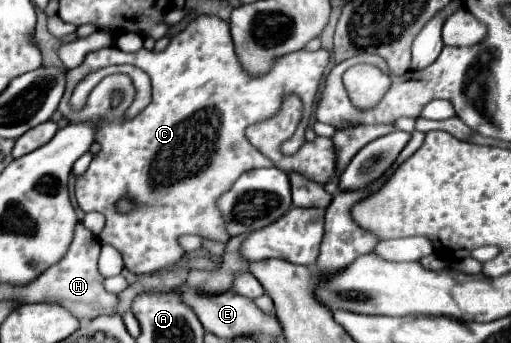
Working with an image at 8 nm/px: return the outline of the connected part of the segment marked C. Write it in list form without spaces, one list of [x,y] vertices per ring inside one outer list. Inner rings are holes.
[[[197,16],[181,34],[171,38],[171,44],[163,52],[149,52],[141,48],[135,54],[123,54],[115,46],[91,52],[81,66],[67,72],[67,88],[61,98],[59,112],[65,118],[69,118],[71,123],[87,120],[100,122],[97,126],[97,142],[101,144],[101,152],[95,156],[95,160],[91,160],[87,172],[77,176],[75,180],[75,198],[77,198],[79,208],[83,212],[101,212],[107,220],[103,232],[99,234],[99,244],[109,244],[117,248],[123,256],[125,268],[133,274],[151,274],[151,272],[157,272],[157,270],[163,270],[181,262],[187,256],[185,250],[177,242],[179,236],[183,234],[199,234],[207,240],[225,244],[229,240],[229,234],[225,230],[225,218],[221,210],[217,208],[219,196],[225,194],[243,172],[253,170],[253,168],[273,166],[269,158],[265,158],[259,150],[253,150],[253,146],[249,146],[247,138],[243,136],[247,126],[270,118],[278,111],[275,108],[276,111],[267,110],[265,113],[265,106],[281,106],[287,94],[291,94],[293,90],[303,90],[303,120],[297,128],[300,134],[294,134],[281,146],[281,151],[286,155],[297,152],[305,142],[305,131],[309,126],[311,112],[313,112],[313,100],[319,90],[327,64],[329,64],[329,52],[325,48],[319,48],[315,52],[299,50],[277,60],[269,74],[261,78],[247,76],[245,70],[241,70],[241,64],[237,62],[233,40],[229,34],[229,24],[217,16]],[[111,64],[133,64],[149,74],[151,86],[153,86],[153,100],[149,102],[149,106],[135,118],[125,118],[125,112],[133,102],[135,90],[133,90],[129,76],[115,74],[115,76],[103,78],[91,90],[83,109],[73,110],[69,104],[69,98],[77,82],[83,78],[83,74],[89,74],[93,70],[99,70]],[[115,92],[119,92],[123,100],[117,108],[111,108],[111,98]],[[121,198],[127,198],[135,204],[131,212],[123,214],[117,210],[117,202]]]

